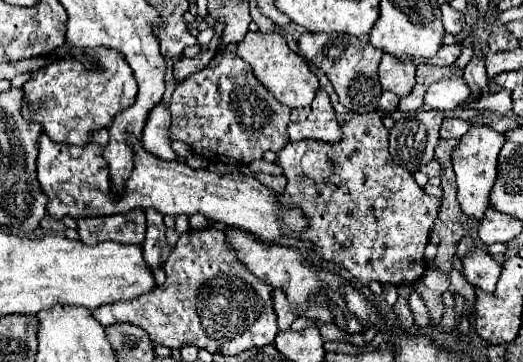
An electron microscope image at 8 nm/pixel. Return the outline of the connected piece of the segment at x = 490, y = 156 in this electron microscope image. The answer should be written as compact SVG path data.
M472 124L466 136L462 136L452 152L452 166L456 174L456 184L458 184L458 202L464 214L480 220L490 206L488 194L490 188L496 180L496 160L498 152L504 146L504 134L492 130L488 124Z

